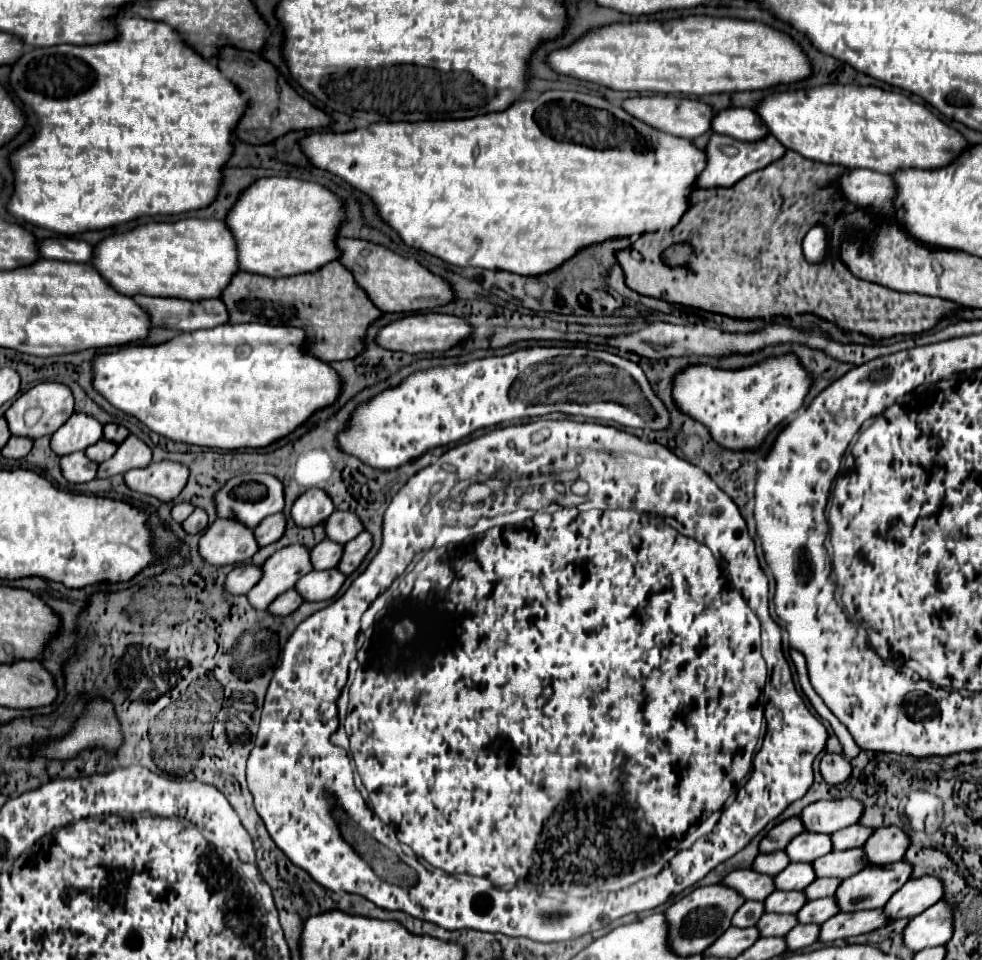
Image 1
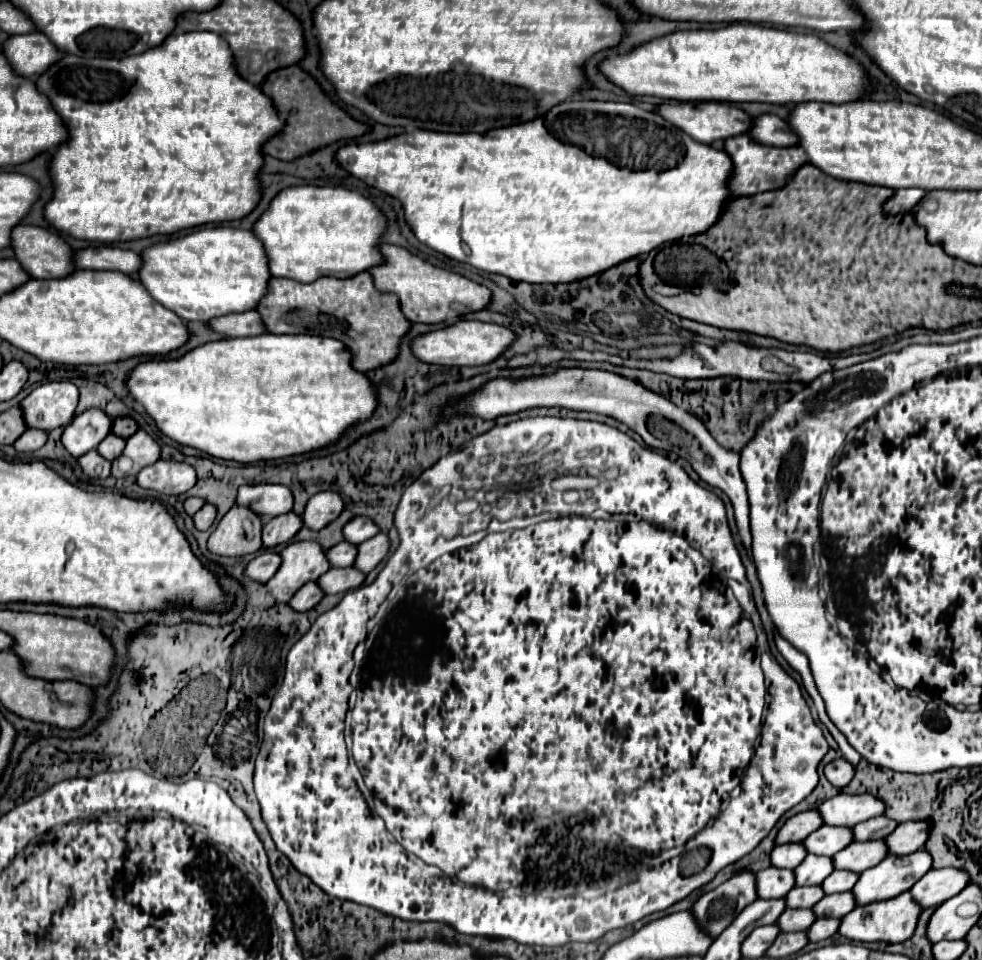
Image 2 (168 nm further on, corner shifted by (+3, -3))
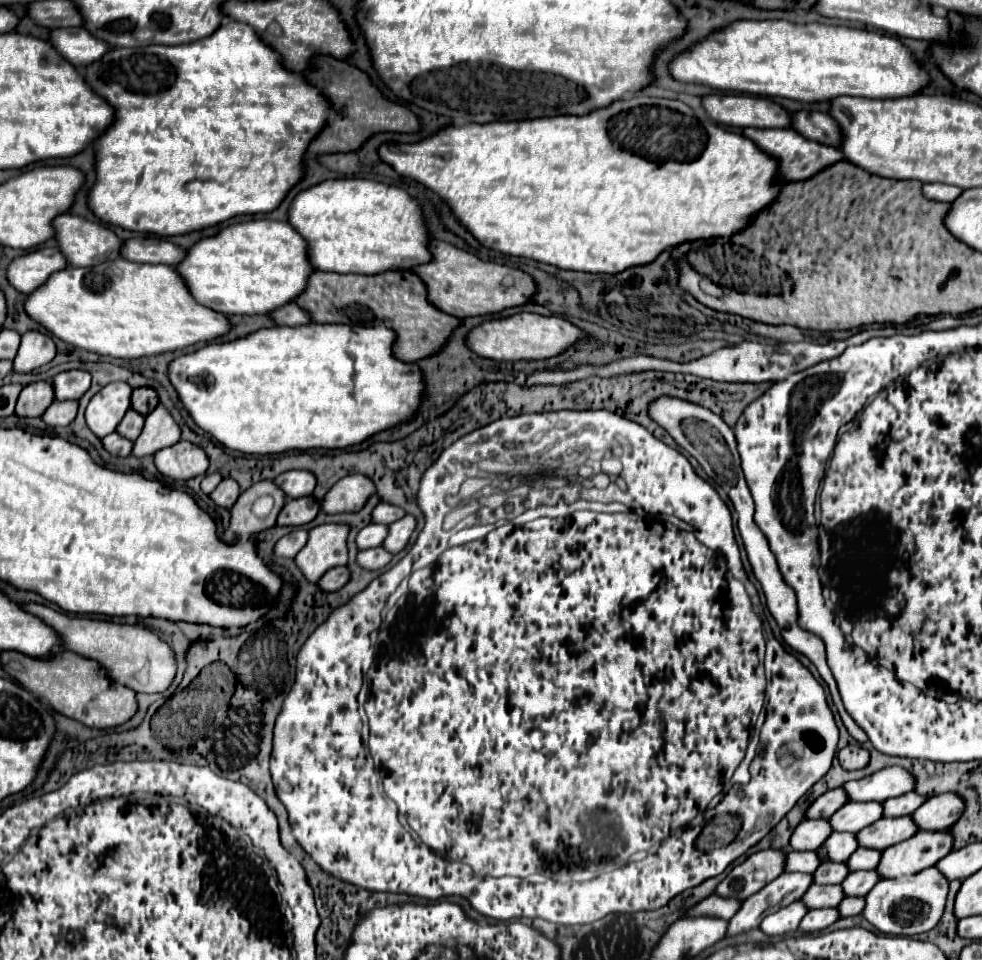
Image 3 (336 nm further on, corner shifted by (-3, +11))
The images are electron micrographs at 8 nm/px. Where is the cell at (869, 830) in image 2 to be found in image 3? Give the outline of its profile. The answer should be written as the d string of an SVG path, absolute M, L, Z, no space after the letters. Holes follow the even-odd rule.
M907 792L899 798L891 798L883 802L883 816L885 818L893 818L893 816L905 816L905 814L913 814L923 802L927 800L927 796L919 796L917 792Z

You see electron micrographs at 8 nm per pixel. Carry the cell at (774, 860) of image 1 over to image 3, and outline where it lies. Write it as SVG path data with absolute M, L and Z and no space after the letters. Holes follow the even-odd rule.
M803 820L791 836L791 848L793 850L817 850L831 836L831 832L833 828L829 820Z

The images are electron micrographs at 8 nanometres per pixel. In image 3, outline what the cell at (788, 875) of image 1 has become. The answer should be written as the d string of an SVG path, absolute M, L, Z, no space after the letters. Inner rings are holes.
M833 832L833 836L825 842L823 848L819 848L821 860L833 860L833 862L847 862L849 856L859 848L855 834L851 832Z

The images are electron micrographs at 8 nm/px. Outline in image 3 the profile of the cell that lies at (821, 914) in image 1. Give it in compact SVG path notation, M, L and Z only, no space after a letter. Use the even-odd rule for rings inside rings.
M875 870L851 872L851 874L843 880L843 890L845 890L847 896L865 896L879 880L881 880L881 876L879 876L879 872L875 872Z

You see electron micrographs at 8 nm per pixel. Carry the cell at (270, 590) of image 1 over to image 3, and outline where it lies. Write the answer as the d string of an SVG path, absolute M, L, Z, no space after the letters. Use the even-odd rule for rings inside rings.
M323 524L309 532L307 546L295 556L297 566L309 582L319 582L327 570L347 564L349 530L349 524Z

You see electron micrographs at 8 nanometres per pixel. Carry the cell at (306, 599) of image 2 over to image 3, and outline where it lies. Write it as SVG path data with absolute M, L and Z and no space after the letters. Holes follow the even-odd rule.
M337 566L337 568L331 568L321 580L319 580L319 586L325 590L325 592L333 592L333 590L339 590L343 588L351 578L351 572L345 568L345 566Z

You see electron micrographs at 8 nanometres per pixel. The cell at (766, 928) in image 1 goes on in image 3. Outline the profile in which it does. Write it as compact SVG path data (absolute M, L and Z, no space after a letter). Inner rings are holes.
M813 884L801 900L807 904L809 910L813 910L813 908L835 908L841 904L843 898L845 898L845 892L841 886Z

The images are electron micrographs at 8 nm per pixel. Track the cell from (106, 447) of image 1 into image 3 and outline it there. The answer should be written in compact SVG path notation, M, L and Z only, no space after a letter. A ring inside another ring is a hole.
M131 408L131 410L127 410L125 418L123 418L123 420L121 420L121 424L117 426L117 432L119 432L121 436L129 438L129 440L135 440L135 438L141 434L143 424L145 424L145 416Z

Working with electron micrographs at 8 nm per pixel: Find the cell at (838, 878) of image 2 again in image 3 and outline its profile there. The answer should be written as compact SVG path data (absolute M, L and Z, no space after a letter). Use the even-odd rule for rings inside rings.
M857 848L857 852L851 854L851 858L847 860L847 866L855 872L855 870L873 870L879 864L879 856L883 852L875 850L875 848Z

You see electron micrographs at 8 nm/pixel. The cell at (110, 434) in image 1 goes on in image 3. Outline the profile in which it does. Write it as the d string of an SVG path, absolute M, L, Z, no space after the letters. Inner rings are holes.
M143 386L143 388L133 390L133 398L131 398L131 402L133 402L131 408L139 410L143 416L147 416L147 414L159 404L159 396L157 396L157 392L155 392L153 388Z

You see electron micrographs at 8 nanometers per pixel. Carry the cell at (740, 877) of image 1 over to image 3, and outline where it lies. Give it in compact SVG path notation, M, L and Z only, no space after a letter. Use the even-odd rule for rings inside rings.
M789 850L787 852L787 872L805 872L805 874L811 874L819 868L821 864L821 858L817 852L813 850L807 850L807 852L795 852L795 850Z

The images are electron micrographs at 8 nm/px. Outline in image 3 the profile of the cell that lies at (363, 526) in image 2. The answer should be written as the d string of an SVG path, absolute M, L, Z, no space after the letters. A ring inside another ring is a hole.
M379 502L377 508L373 510L373 522L381 522L381 524L393 524L395 520L403 518L407 512L399 506L387 504L387 502Z

